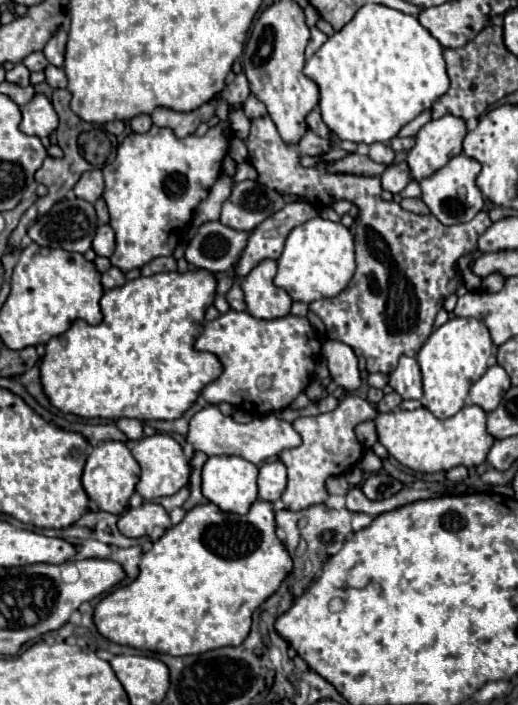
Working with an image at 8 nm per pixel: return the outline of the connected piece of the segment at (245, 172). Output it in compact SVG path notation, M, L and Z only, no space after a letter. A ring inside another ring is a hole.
M242 162L237 164L237 170L236 173L232 176L232 180L234 182L240 182L246 179L256 180L257 177L258 174L254 167L247 162Z

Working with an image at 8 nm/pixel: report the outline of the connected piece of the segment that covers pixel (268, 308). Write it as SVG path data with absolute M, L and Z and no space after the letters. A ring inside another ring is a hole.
M264 259L246 277L242 277L240 287L244 291L246 309L258 319L278 319L290 313L290 295L272 283L276 275L276 261Z

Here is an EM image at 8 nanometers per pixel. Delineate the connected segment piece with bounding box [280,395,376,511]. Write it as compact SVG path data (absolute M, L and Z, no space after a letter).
M348 395L346 399L340 401L340 405L334 411L318 413L314 417L298 417L292 423L294 429L302 435L302 445L280 453L280 461L288 469L288 487L282 495L286 509L300 511L300 509L324 503L328 499L328 493L324 487L326 479L332 475L342 475L350 471L362 457L364 449L356 439L354 427L374 417L376 417L376 409L368 401L356 395Z

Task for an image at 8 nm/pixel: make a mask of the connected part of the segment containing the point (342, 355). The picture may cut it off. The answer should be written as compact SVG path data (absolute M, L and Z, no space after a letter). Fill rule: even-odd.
M326 341L322 347L322 353L328 361L328 369L332 375L332 389L344 387L348 391L354 391L360 385L360 371L358 371L358 359L354 351L342 343L342 341Z

